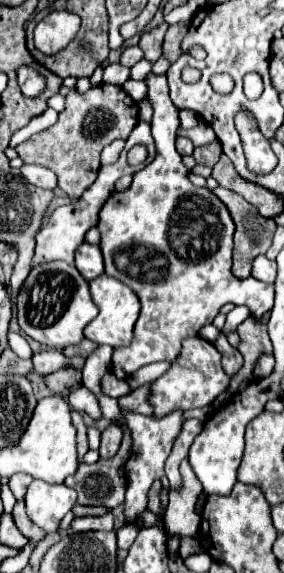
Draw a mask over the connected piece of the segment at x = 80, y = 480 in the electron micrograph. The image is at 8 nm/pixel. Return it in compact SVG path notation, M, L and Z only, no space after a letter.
M124 432L122 446L114 458L78 466L78 470L66 480L66 484L78 492L78 504L116 508L124 502L124 464L130 456L130 446L132 438Z

